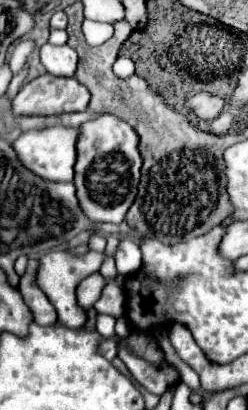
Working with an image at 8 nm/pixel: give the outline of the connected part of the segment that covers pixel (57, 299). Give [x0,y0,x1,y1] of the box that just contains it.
[34,251,104,329]

